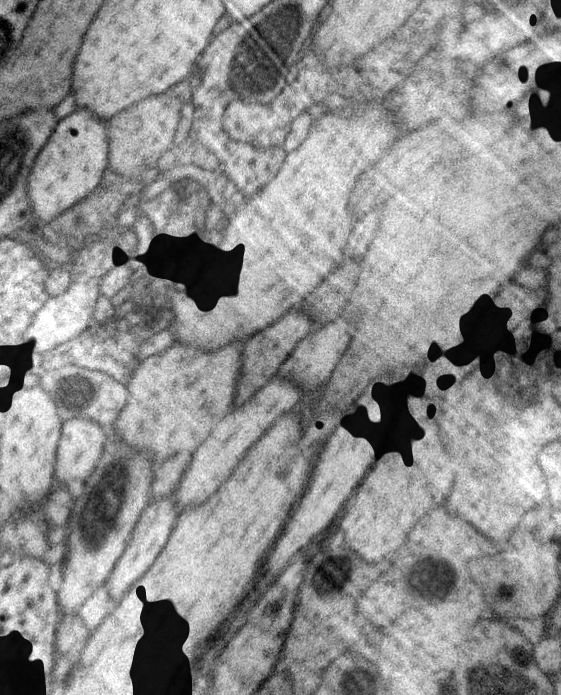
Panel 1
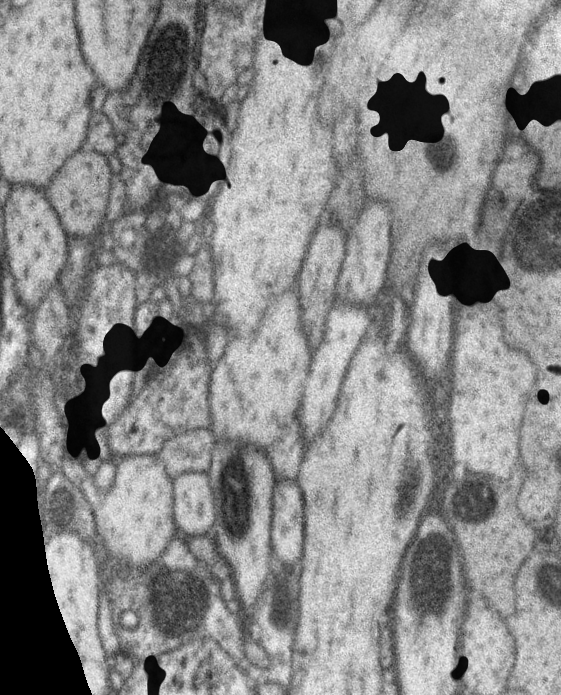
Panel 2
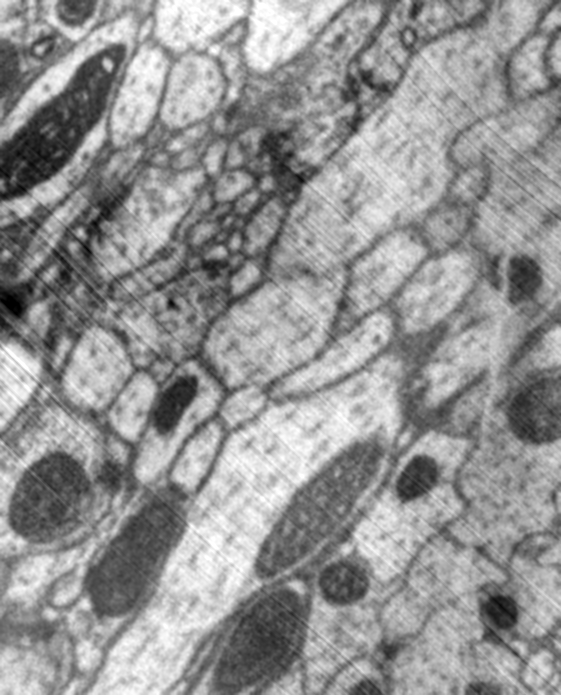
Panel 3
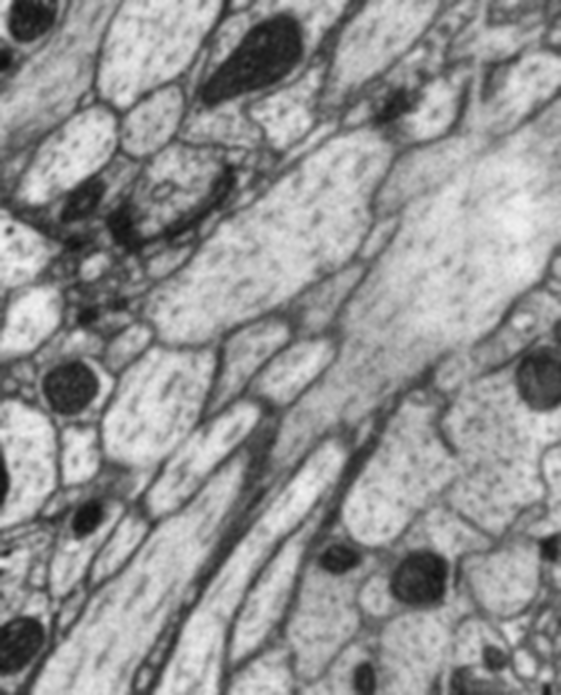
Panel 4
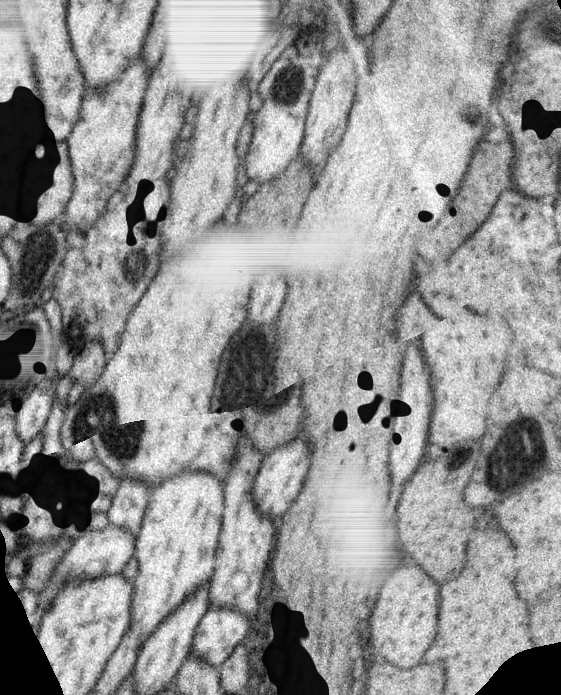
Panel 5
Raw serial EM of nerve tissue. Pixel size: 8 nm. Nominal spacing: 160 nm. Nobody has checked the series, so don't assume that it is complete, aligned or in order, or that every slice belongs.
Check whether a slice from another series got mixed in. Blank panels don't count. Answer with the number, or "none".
none

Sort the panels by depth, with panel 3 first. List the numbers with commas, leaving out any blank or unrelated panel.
3, 2, 1, 4, 5

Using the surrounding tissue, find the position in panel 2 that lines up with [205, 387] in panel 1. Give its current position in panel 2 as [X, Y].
[267, 398]

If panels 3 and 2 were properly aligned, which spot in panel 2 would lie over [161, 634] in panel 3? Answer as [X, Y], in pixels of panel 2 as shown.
[343, 646]

